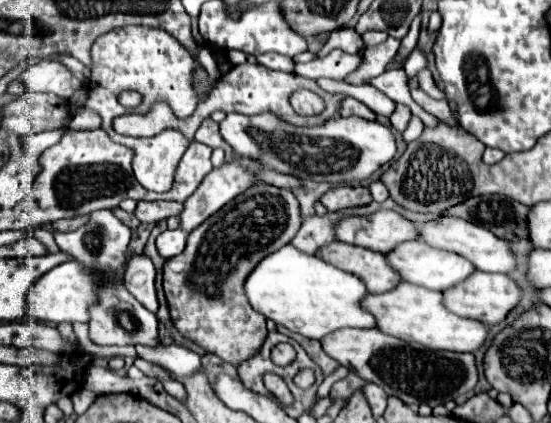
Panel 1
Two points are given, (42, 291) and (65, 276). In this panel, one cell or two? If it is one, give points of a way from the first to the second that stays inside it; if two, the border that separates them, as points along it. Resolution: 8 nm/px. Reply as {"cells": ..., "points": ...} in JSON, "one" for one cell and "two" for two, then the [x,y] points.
{"cells":"one","points":[[53,285]]}

